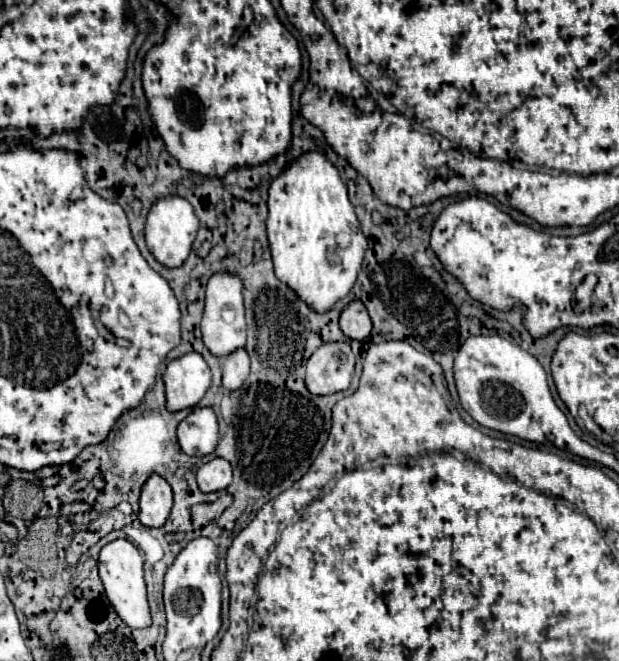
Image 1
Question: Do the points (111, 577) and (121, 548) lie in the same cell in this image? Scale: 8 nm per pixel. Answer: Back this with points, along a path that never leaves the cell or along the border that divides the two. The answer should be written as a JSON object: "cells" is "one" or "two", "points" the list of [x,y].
{"cells":"one","points":[[115,563]]}

